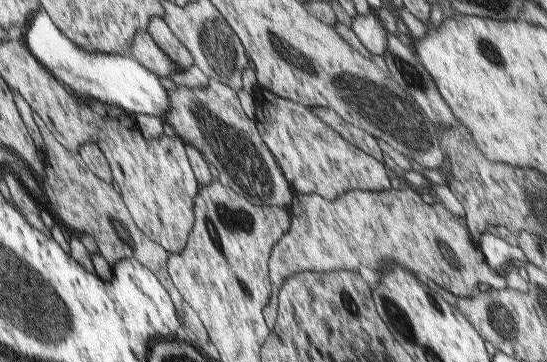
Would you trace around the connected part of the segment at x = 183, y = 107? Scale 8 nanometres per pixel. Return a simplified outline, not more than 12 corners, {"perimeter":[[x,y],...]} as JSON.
{"perimeter":[[238,92],[170,93],[167,121],[217,181],[288,209],[287,177]]}

